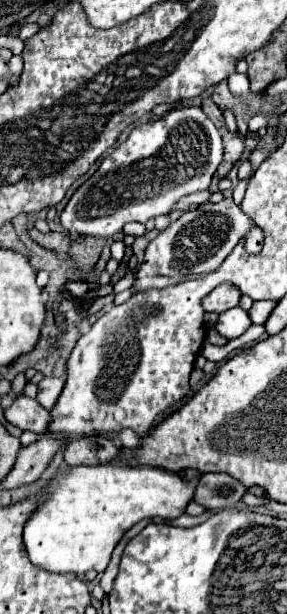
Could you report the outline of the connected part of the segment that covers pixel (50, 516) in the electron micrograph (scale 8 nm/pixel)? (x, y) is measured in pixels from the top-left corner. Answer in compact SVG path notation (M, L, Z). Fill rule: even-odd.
M107 463L97 467L65 467L55 473L53 479L43 485L37 493L37 507L29 515L23 531L23 541L29 553L29 559L47 571L53 573L75 573L83 575L89 569L105 571L111 553L123 533L131 529L141 519L161 517L175 519L185 513L187 503L193 499L195 481L187 481L177 473L169 473L159 467L143 467L131 463Z

